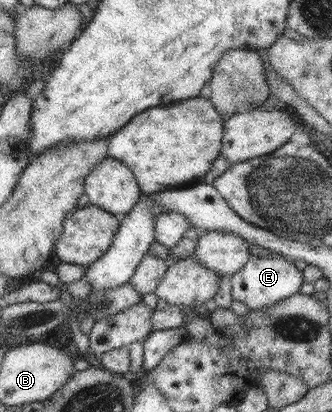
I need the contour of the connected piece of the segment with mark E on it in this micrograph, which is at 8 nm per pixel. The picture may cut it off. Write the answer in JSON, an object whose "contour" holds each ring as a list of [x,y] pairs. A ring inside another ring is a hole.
{"contour":[[[251,256],[249,262],[231,277],[231,296],[247,306],[251,312],[269,308],[299,293],[303,281],[303,273],[295,267],[293,261],[281,256]]]}

